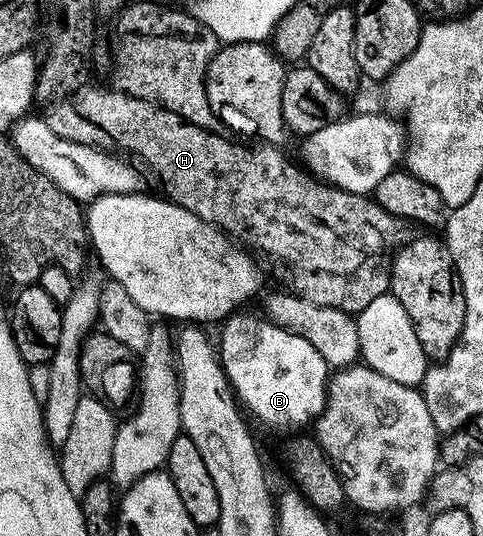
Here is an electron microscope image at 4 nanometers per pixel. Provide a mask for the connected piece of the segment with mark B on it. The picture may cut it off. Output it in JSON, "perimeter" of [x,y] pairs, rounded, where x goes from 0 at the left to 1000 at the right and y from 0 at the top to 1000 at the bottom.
{"perimeter":[[[489,582],[462,603],[455,646],[451,638],[455,681],[464,687],[464,700],[472,703],[474,722],[484,729],[495,756],[563,802],[605,802],[636,787],[638,793],[652,789],[671,767],[671,744],[679,741],[683,685],[675,672],[667,672],[658,649],[650,649],[642,634],[625,634],[625,627],[602,623],[545,591],[528,593],[522,586],[505,584]]]}

